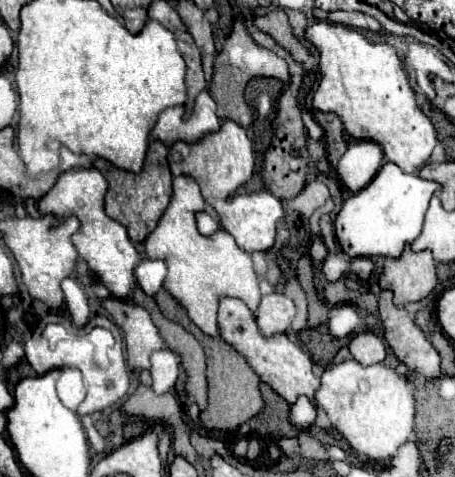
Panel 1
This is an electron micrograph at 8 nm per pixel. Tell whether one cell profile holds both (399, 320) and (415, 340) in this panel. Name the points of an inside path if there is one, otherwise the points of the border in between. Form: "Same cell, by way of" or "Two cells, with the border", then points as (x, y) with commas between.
Same cell, by way of (406, 331)

